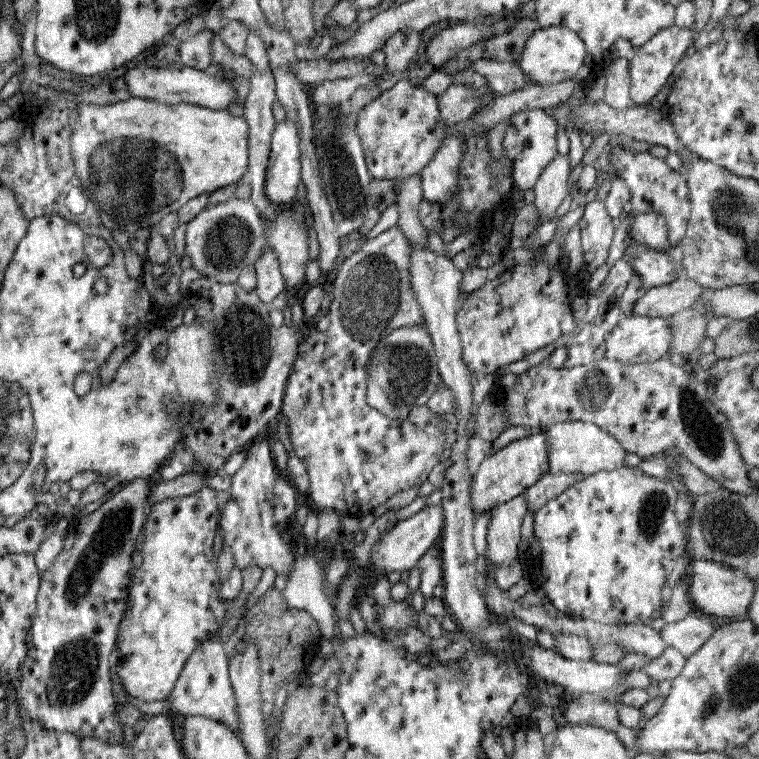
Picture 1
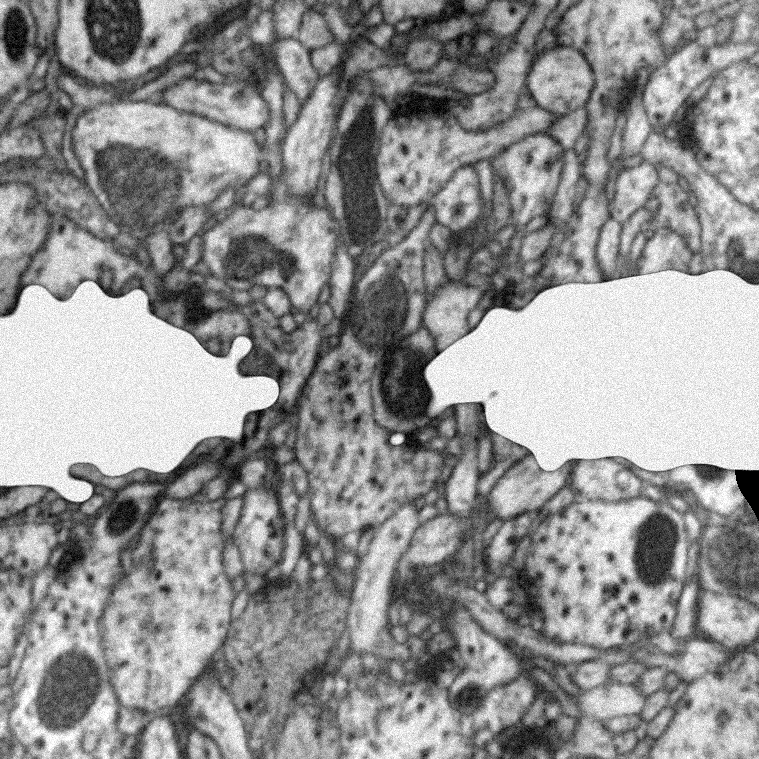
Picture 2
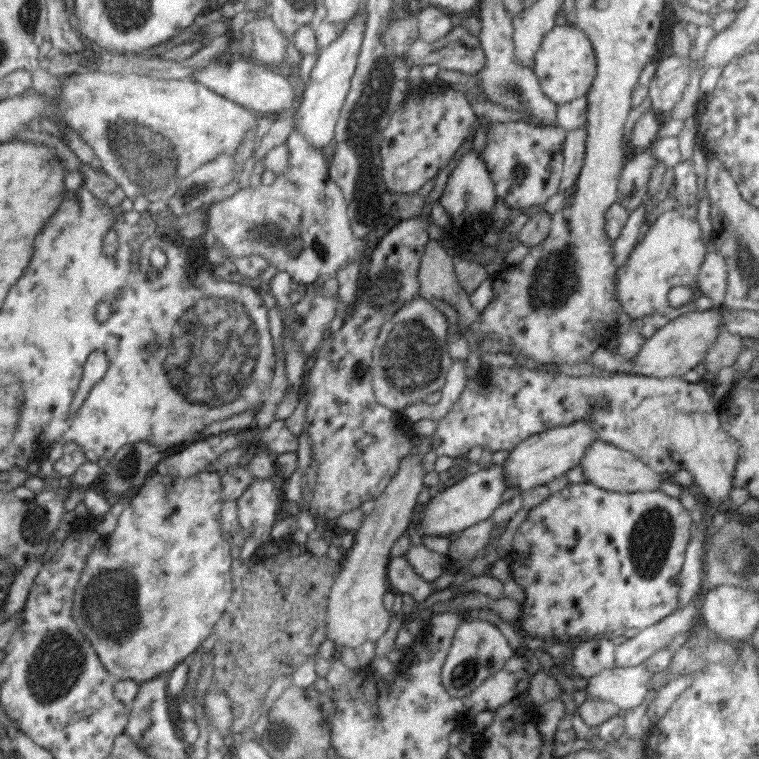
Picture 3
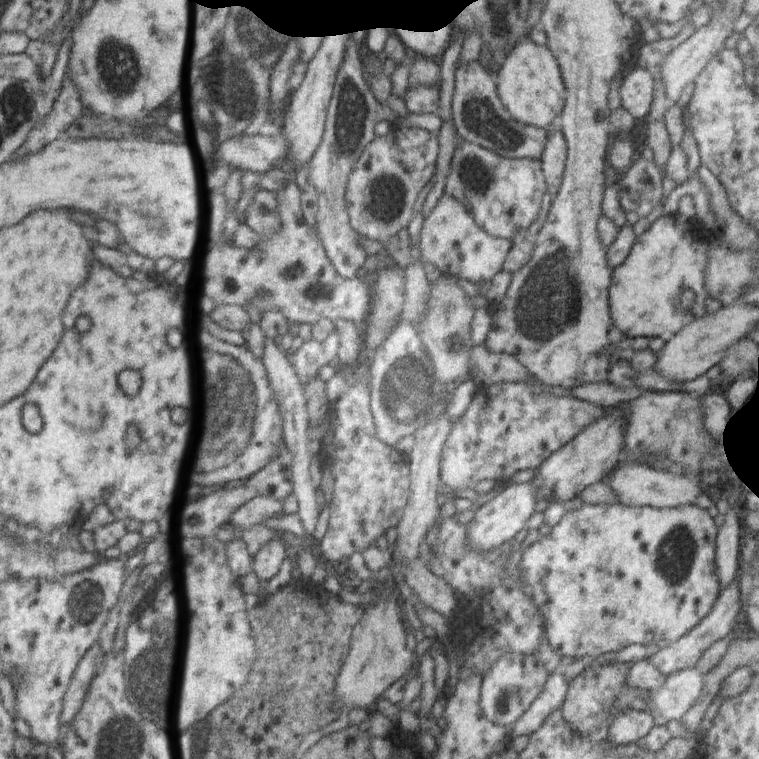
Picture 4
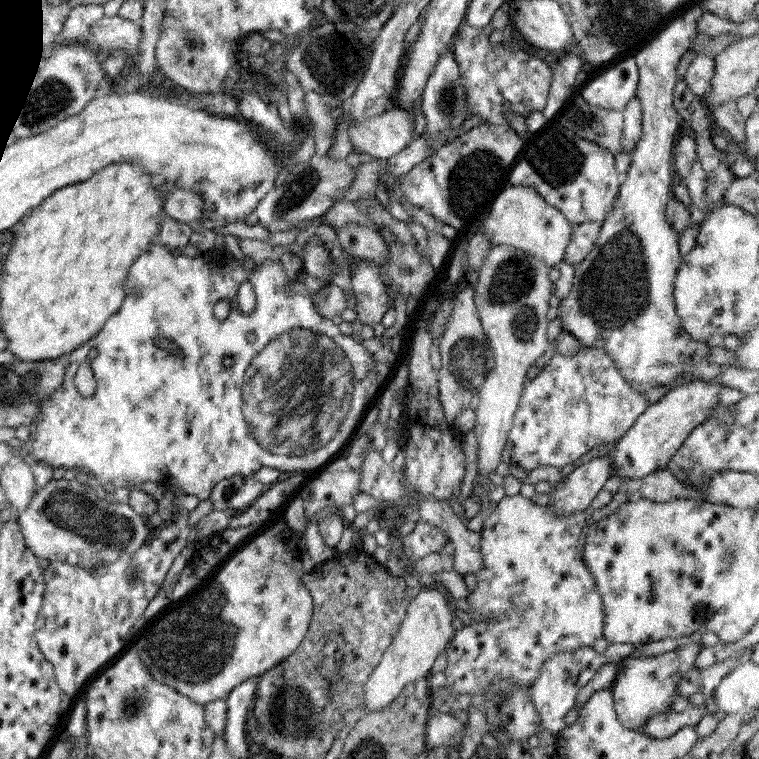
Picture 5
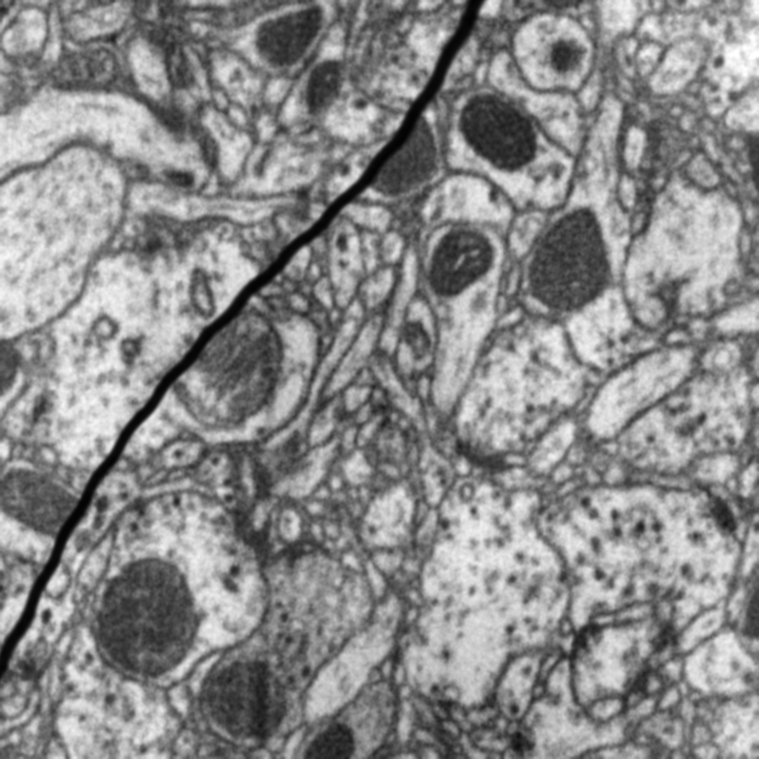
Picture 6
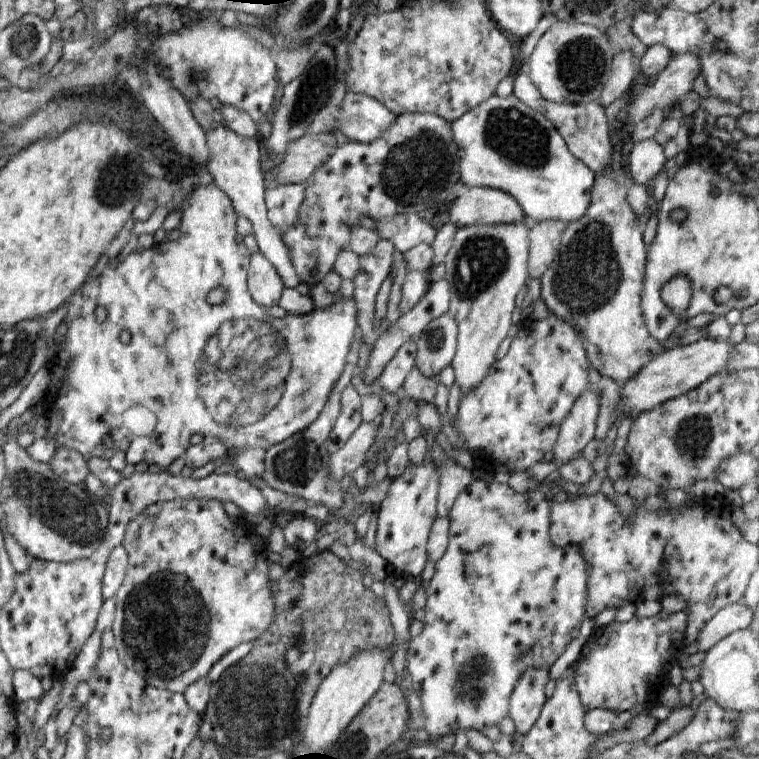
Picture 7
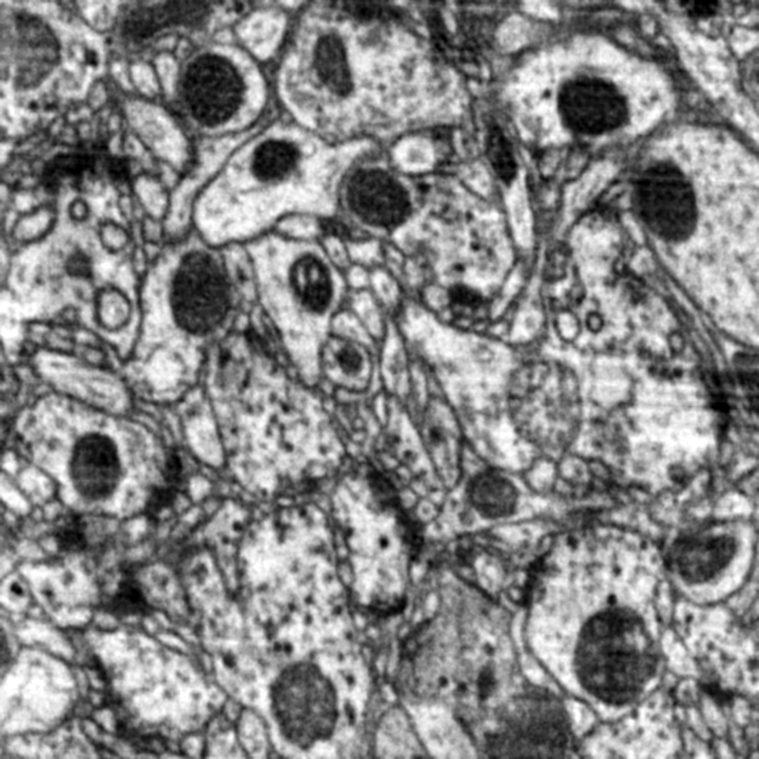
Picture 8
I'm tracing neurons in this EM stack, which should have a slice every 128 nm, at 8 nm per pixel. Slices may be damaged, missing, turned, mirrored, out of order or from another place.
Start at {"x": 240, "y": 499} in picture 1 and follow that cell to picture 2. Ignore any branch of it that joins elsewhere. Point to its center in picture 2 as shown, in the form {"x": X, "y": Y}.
{"x": 259, "y": 534}

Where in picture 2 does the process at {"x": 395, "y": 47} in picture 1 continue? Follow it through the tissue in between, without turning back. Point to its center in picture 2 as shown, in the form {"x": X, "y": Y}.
{"x": 422, "y": 55}

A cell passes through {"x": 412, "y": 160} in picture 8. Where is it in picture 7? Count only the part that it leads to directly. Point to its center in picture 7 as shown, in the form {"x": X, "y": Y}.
{"x": 362, "y": 118}

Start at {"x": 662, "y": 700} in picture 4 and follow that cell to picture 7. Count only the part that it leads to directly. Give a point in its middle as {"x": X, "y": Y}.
{"x": 740, "y": 674}

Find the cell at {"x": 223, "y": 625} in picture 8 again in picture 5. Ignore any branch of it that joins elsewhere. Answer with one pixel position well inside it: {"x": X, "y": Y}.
{"x": 534, "y": 597}

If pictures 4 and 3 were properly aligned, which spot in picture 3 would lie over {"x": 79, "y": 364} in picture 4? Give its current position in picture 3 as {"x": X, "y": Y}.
{"x": 58, "y": 290}

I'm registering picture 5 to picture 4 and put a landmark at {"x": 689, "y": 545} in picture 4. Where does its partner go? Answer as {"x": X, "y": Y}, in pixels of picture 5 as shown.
{"x": 737, "y": 542}

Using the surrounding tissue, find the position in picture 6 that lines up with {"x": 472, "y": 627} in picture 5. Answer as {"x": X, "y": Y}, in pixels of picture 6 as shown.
{"x": 427, "y": 613}

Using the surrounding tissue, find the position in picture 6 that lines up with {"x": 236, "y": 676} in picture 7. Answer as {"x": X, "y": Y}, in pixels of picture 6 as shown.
{"x": 229, "y": 671}

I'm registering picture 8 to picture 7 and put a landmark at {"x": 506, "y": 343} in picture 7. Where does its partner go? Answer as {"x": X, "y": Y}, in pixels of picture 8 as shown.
{"x": 289, "y": 367}

